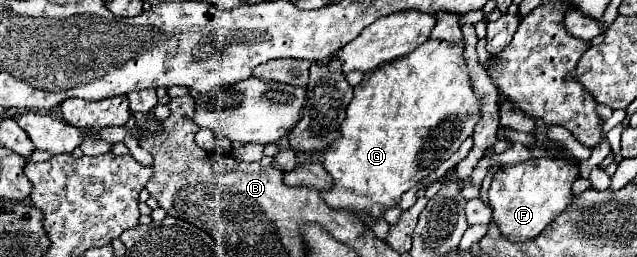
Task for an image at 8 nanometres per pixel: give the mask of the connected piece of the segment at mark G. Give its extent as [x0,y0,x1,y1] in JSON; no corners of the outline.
[319,40,479,220]

